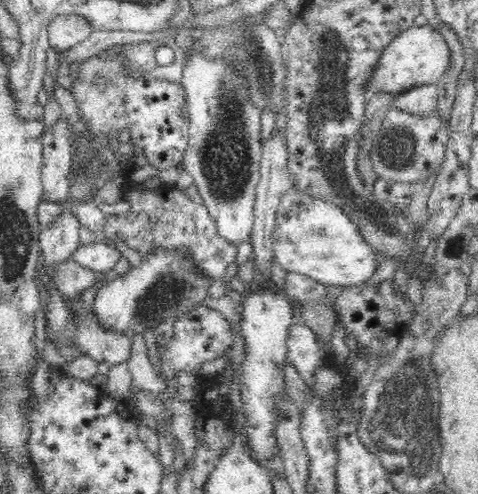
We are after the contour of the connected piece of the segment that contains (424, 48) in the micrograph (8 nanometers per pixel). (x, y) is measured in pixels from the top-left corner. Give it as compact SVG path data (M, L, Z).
M428 25L410 26L386 46L372 71L367 86L373 93L385 92L399 95L411 88L437 84L451 64L451 50L445 38Z

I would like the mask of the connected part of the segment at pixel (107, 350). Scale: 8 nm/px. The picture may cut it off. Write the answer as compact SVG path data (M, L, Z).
M97 287L86 288L78 298L67 298L72 307L74 325L76 325L74 345L96 363L106 363L111 367L130 360L130 347L133 345L133 340L129 335L112 328L107 330L99 322L94 311L98 289Z

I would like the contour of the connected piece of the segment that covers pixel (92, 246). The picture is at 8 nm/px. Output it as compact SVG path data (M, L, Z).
M105 240L88 244L80 244L80 246L71 254L80 266L89 268L96 272L107 273L114 268L121 254L116 246L108 244Z

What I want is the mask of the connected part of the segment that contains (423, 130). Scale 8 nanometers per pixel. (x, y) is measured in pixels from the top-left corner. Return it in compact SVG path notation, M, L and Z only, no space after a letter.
M399 108L387 111L379 132L370 152L370 160L378 176L385 180L415 184L432 173L439 173L451 128L442 122L437 112L432 116L417 116Z

